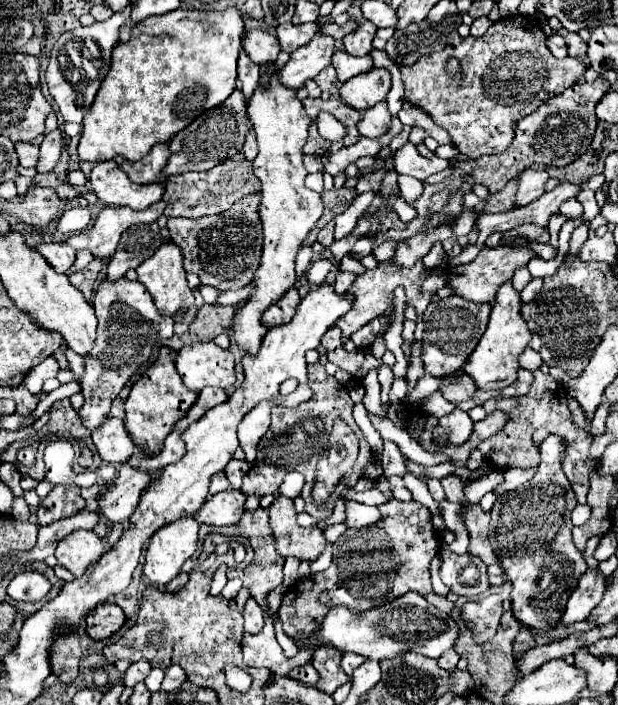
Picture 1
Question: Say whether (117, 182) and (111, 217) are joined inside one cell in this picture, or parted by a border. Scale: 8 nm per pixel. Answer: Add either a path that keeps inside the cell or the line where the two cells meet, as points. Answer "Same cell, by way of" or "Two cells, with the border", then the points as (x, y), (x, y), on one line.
Two cells, with the border (103, 206), (129, 207), (133, 210), (144, 210), (145, 208), (151, 206), (151, 204), (155, 204), (155, 202), (158, 202), (162, 199)

